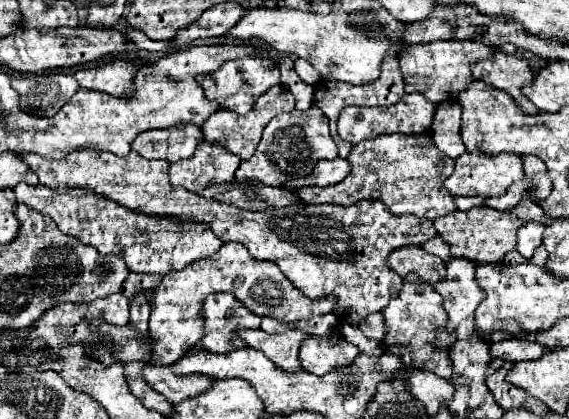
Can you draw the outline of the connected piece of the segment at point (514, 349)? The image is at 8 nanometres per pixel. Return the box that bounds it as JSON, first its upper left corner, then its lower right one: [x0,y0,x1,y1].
[491,338,551,362]

